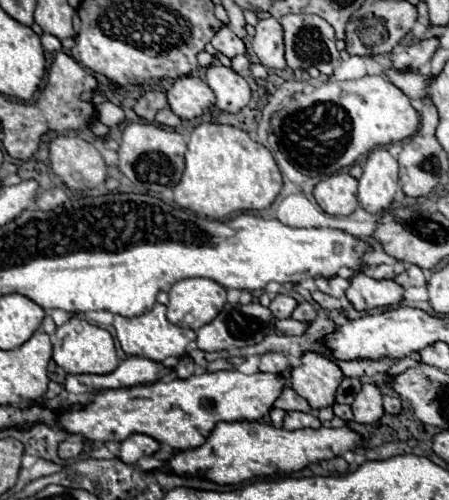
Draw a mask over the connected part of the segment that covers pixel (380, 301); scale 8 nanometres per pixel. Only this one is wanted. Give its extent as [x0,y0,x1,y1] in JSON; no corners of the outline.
[346,271,404,311]

